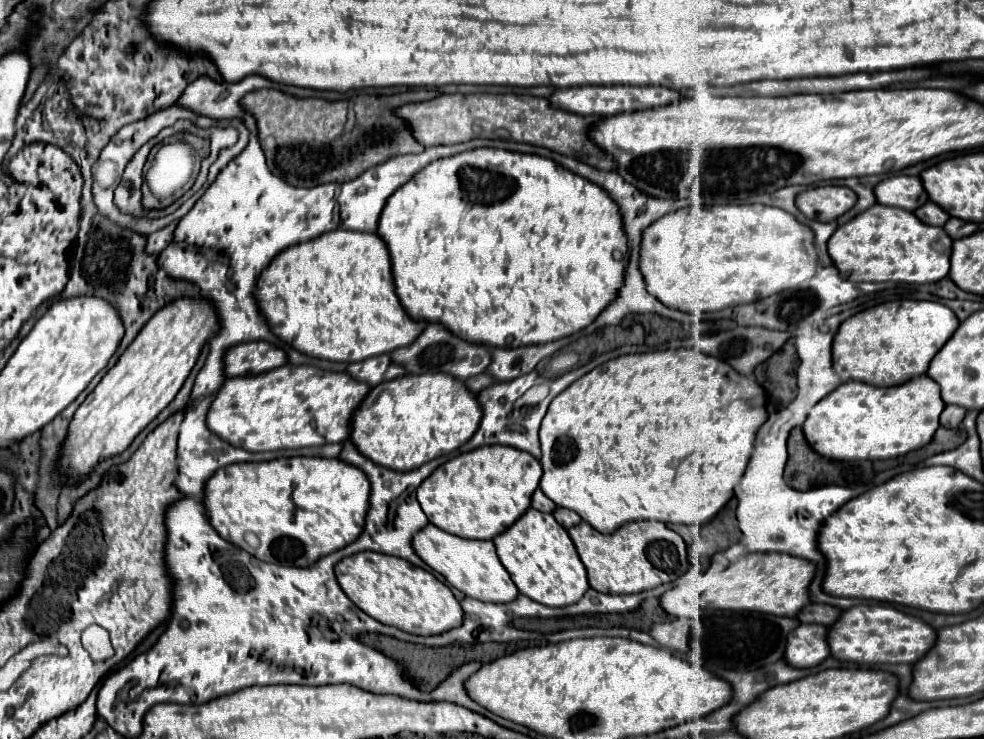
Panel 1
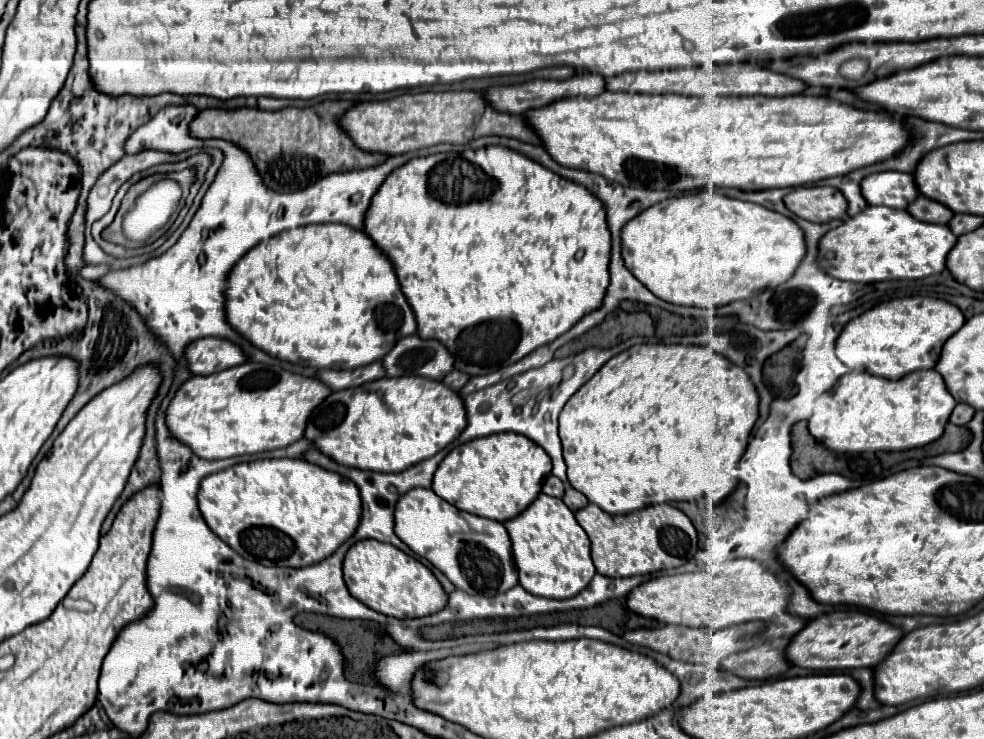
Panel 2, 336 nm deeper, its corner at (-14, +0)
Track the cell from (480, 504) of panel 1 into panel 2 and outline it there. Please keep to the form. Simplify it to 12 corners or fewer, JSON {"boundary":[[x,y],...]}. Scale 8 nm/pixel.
{"boundary":[[524,435],[454,447],[432,491],[504,523],[540,495],[552,461]]}

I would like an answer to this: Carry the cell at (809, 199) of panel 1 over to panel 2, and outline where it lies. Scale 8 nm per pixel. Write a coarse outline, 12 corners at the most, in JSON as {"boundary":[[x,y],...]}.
{"boundary":[[800,187],[786,207],[812,223],[844,219],[848,201],[834,187]]}

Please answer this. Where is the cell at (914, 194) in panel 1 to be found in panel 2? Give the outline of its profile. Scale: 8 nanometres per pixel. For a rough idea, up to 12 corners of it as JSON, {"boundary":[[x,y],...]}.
{"boundary":[[872,173],[860,187],[868,205],[906,209],[920,197],[914,177]]}

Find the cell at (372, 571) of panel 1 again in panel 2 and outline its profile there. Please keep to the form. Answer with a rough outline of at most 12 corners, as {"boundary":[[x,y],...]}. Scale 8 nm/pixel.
{"boundary":[[390,543],[348,549],[350,595],[398,619],[448,603],[426,565]]}

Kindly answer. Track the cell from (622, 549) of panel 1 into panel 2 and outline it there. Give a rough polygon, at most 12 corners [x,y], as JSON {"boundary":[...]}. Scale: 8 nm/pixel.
{"boundary":[[590,503],[576,519],[596,571],[674,569],[698,551],[668,503],[616,517]]}

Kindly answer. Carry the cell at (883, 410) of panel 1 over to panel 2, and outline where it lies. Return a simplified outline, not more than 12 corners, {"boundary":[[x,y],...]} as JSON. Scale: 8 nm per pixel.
{"boundary":[[934,369],[852,371],[808,427],[838,453],[936,441],[954,397]]}

